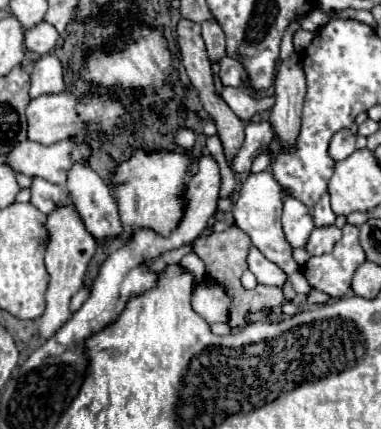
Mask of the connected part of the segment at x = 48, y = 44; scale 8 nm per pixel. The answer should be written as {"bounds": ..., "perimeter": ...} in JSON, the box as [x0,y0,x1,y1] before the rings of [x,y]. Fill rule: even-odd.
{"bounds":[25,21,59,55],"perimeter":[[[45,21],[25,33],[27,49],[33,51],[33,53],[39,53],[39,55],[49,53],[57,45],[57,39],[59,39],[57,29],[53,25],[45,23]]]}

